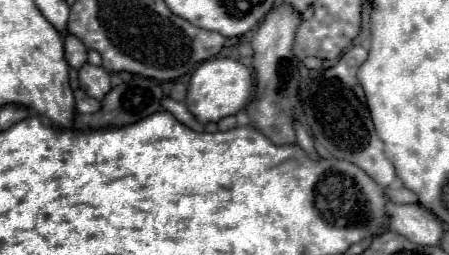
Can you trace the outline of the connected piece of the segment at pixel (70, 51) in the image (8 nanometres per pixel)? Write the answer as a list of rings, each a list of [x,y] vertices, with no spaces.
[[[73,35],[65,37],[65,59],[67,59],[67,63],[73,69],[81,69],[87,63],[87,49],[85,49],[85,45]]]

